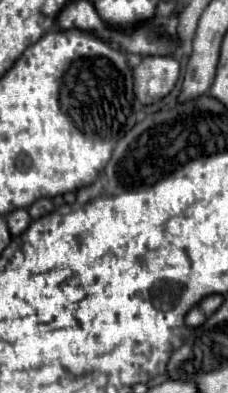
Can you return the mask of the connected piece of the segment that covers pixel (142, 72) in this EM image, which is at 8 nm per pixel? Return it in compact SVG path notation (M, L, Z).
M145 56L133 70L135 96L141 104L153 104L167 96L179 78L179 62L173 56Z

